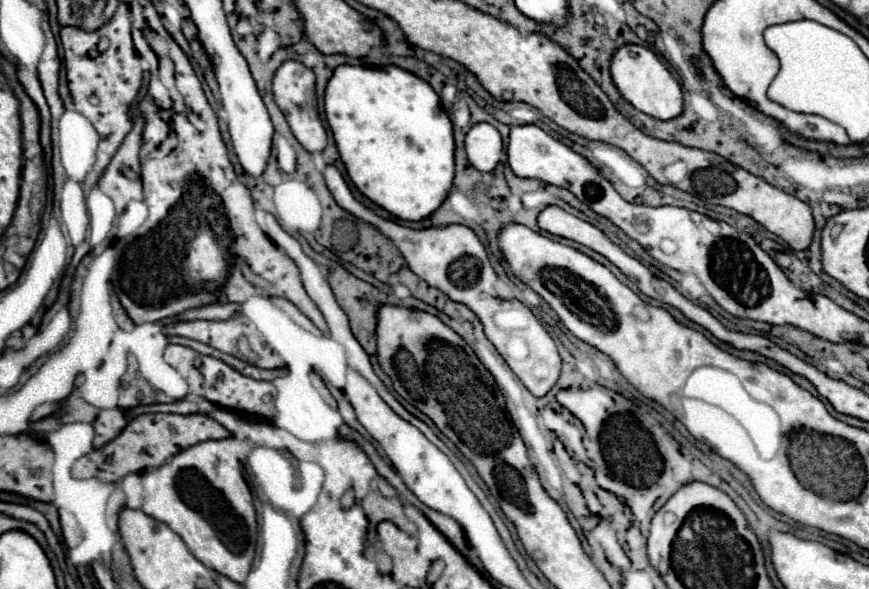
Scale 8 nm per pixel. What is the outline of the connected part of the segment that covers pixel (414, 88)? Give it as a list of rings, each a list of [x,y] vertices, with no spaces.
[[[341,65],[327,83],[325,113],[341,161],[359,193],[403,221],[421,221],[439,209],[453,185],[455,141],[453,125],[429,83],[393,65],[379,69]]]

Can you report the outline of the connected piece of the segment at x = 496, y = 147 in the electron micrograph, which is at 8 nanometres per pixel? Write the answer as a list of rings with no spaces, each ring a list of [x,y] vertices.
[[[477,123],[465,137],[465,151],[469,163],[479,171],[493,171],[503,153],[503,141],[497,129],[489,123]]]

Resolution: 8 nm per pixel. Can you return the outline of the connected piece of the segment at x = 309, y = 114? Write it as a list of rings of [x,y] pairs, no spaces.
[[[285,61],[273,79],[273,95],[275,103],[287,117],[287,123],[291,127],[291,133],[295,139],[309,151],[309,153],[319,153],[327,145],[327,133],[323,129],[323,123],[317,113],[317,99],[315,99],[315,73],[305,67],[299,61]]]

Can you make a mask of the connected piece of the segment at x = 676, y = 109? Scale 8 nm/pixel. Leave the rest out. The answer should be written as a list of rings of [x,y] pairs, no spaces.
[[[623,45],[613,55],[611,77],[613,77],[613,83],[617,85],[619,93],[635,109],[639,109],[655,119],[673,119],[673,117],[681,115],[681,109],[683,109],[681,87],[651,49],[641,47],[641,45]]]

